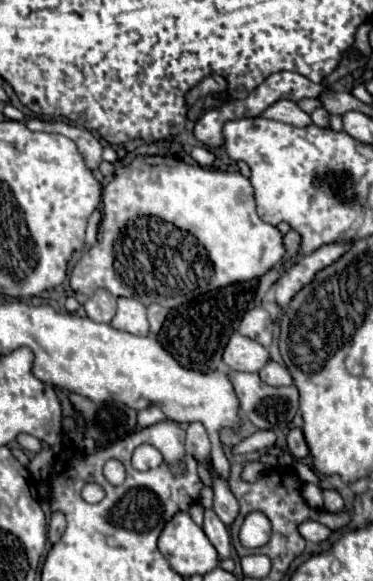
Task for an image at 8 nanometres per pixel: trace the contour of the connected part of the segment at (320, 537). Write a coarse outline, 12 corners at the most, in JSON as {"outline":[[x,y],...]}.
{"outline":[[312,522],[298,526],[306,540],[316,544],[324,542],[332,534],[330,528]]}

